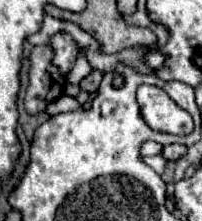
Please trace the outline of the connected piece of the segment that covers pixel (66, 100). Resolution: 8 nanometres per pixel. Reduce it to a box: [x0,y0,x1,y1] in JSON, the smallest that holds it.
[45,97,79,115]

